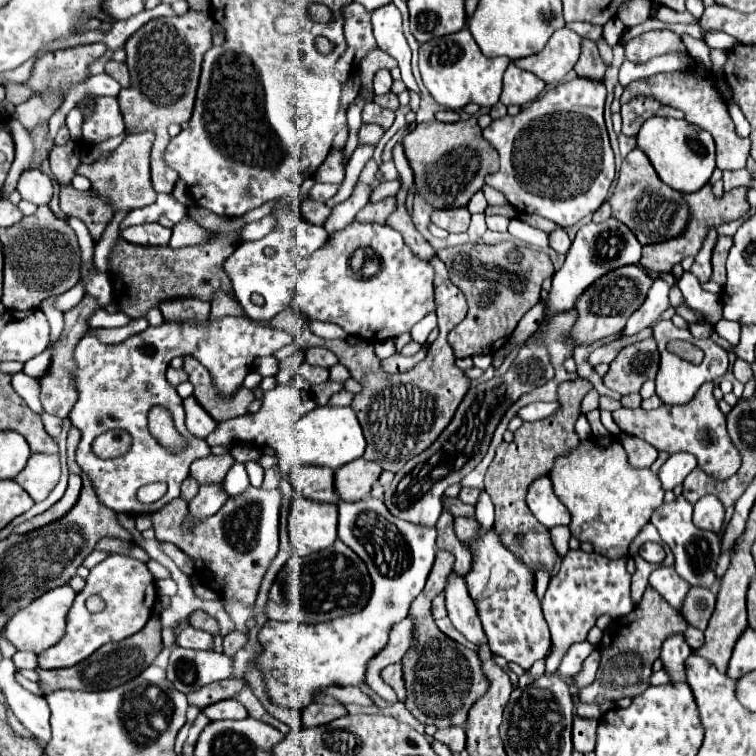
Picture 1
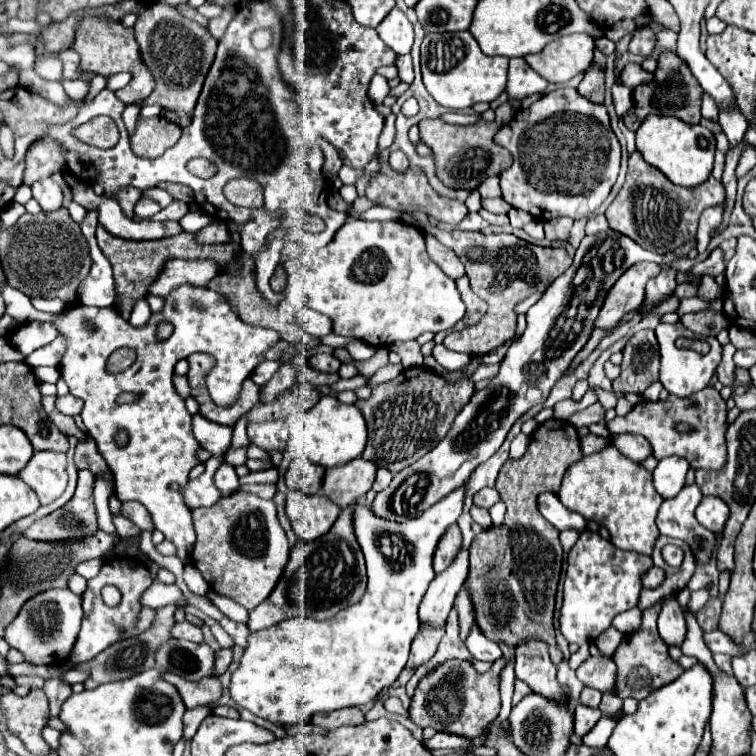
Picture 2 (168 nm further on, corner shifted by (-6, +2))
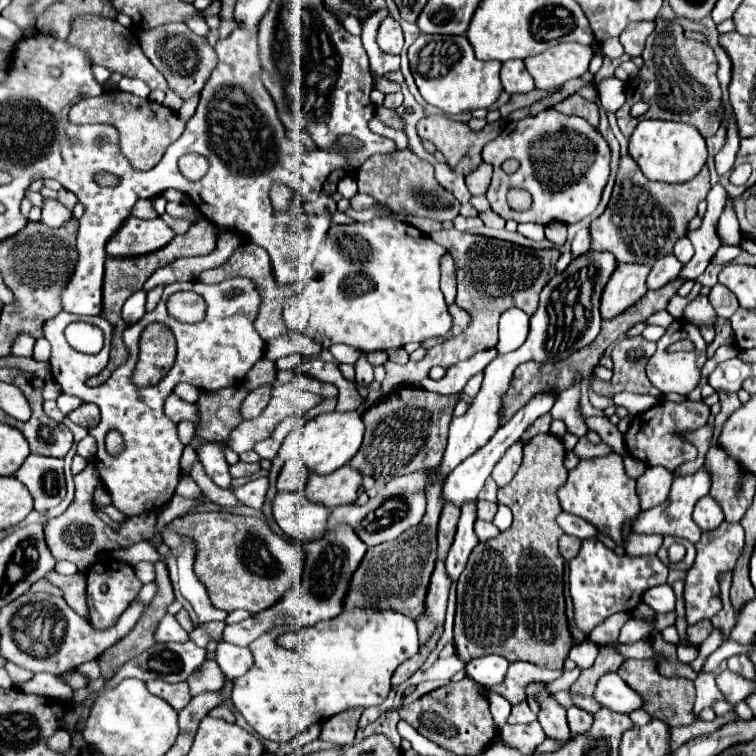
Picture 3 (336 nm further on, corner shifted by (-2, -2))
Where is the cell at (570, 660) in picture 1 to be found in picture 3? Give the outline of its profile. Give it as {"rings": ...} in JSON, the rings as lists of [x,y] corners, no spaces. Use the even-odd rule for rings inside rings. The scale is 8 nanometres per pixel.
{"rings":[[[605,673],[603,677],[599,677],[593,697],[601,707],[619,713],[629,713],[643,705],[641,697],[633,689],[629,689],[627,683],[617,673]]]}

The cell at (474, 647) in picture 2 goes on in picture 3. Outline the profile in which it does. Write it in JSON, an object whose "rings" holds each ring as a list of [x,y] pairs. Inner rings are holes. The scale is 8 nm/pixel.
{"rings":[[[487,655],[487,657],[479,657],[475,661],[469,661],[465,671],[469,677],[473,677],[477,683],[491,687],[503,681],[505,673],[507,673],[509,661],[501,655]]]}

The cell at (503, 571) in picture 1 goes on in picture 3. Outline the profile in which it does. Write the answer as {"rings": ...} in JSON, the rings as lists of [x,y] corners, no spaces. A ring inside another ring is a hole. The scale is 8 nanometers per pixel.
{"rings":[[[531,683],[527,685],[527,695],[537,697],[541,711],[539,711],[539,723],[547,737],[553,739],[569,739],[571,731],[565,719],[565,709],[555,701],[551,693],[547,693],[545,683]]]}

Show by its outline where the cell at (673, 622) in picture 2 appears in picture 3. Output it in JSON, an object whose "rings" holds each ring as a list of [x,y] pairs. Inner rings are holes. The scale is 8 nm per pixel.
{"rings":[[[667,583],[647,589],[643,593],[643,601],[657,613],[671,613],[675,609],[675,593]]]}

